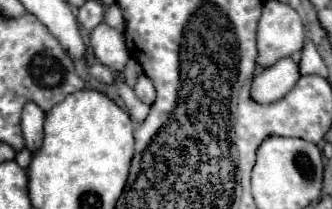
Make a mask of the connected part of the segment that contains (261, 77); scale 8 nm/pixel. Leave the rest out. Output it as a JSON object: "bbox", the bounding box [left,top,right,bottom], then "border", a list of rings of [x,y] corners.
{"bbox":[252,57,300,101],"border":[[[282,57],[274,65],[266,67],[262,73],[254,77],[252,97],[256,101],[278,101],[284,97],[300,79],[300,67],[292,57]]]}

